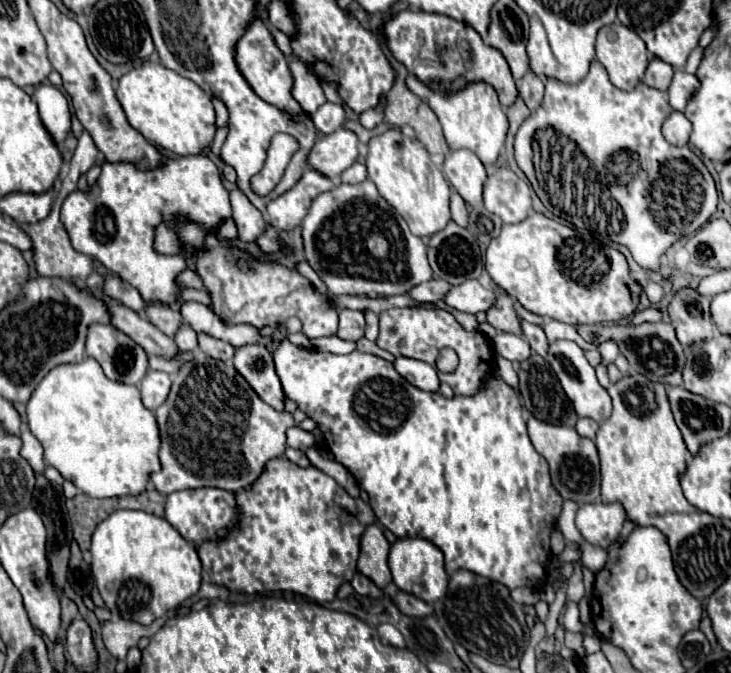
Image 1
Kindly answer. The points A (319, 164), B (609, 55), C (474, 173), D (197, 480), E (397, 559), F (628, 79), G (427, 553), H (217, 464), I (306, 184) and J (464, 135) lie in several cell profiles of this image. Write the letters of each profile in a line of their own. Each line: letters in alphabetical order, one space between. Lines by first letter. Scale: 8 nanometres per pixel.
A
B F
C
D H
E G
I
J

